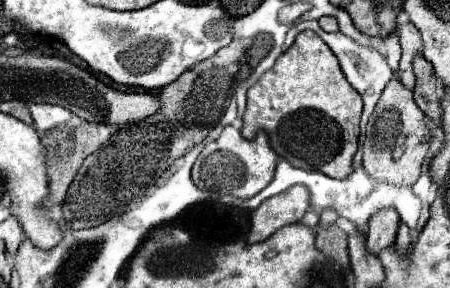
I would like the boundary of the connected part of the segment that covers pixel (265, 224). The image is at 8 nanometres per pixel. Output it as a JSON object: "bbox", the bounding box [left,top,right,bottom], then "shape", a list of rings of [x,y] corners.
{"bbox":[248,184,310,242],"shape":[[[300,184],[288,188],[278,196],[272,196],[270,200],[264,200],[252,212],[252,228],[248,234],[248,242],[262,242],[282,226],[300,222],[308,210],[308,204],[310,192],[306,192],[306,188],[302,188]]]}

